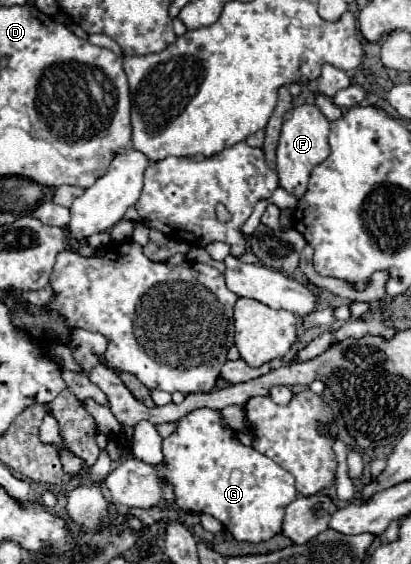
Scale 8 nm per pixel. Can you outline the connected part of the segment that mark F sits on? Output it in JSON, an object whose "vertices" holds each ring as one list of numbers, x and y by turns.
{"vertices":[[315,105,295,107,287,117,287,121,283,123,277,145,277,173,279,173,279,185,295,199,301,199,305,195,313,167,327,159,329,155,327,135,329,135,329,121]]}

